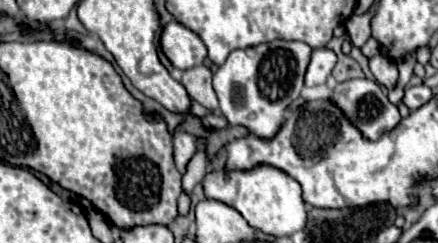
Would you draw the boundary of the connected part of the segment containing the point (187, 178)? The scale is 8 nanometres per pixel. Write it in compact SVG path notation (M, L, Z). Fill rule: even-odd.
M198 138L196 140L196 152L190 158L190 162L186 164L186 172L182 176L182 188L190 194L192 188L204 178L206 168L208 168L208 154L206 154L206 138Z

